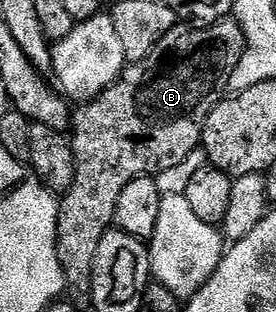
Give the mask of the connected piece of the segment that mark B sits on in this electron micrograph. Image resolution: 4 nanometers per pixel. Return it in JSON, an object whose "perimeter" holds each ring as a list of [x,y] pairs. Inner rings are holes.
{"perimeter":[[[234,20],[211,22],[207,26],[178,24],[153,45],[153,51],[145,59],[126,65],[125,71],[117,77],[116,82],[111,83],[100,96],[76,107],[75,113],[71,118],[71,141],[73,143],[73,155],[75,156],[75,180],[71,184],[71,188],[64,191],[57,208],[57,255],[59,256],[59,264],[65,273],[65,285],[70,291],[74,290],[75,293],[85,294],[85,296],[92,295],[95,252],[99,252],[99,240],[103,240],[105,233],[113,226],[115,204],[119,204],[119,196],[123,192],[123,188],[127,188],[127,184],[131,184],[131,180],[136,178],[156,176],[169,168],[175,168],[176,165],[182,164],[183,160],[187,159],[187,156],[192,154],[193,150],[200,147],[201,128],[204,126],[210,112],[221,103],[222,98],[226,97],[228,90],[225,89],[230,89],[232,73],[236,65],[239,64],[244,50],[244,32],[241,31],[239,23]]]}

